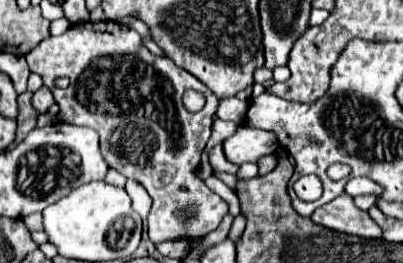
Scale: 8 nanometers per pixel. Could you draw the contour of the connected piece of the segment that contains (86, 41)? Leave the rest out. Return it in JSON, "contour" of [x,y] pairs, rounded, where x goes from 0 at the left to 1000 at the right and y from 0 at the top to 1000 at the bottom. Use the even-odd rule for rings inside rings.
{"contour":[[[273,76],[184,91],[154,137],[114,144],[94,167],[94,183],[65,205],[65,236],[74,266],[99,281],[109,319],[129,342],[139,395],[149,403],[144,449],[189,479],[233,487],[248,517],[248,570],[268,631],[288,639],[313,677],[347,692],[367,722],[382,760],[367,821],[367,882],[382,928],[447,905],[491,913],[546,859],[551,829],[566,814],[566,776],[541,738],[531,738],[491,669],[496,593],[526,510],[526,441],[541,418],[541,373],[486,289],[442,259],[412,213],[382,213],[367,183],[357,183],[352,144],[337,114]],[[154,289],[174,297],[174,327],[164,342],[139,327],[139,304]],[[467,335],[506,357],[511,395],[496,426],[467,426],[457,411],[452,357]],[[467,776],[501,776],[501,814],[486,814],[476,837],[452,852],[432,829],[432,798],[457,791]]]}

